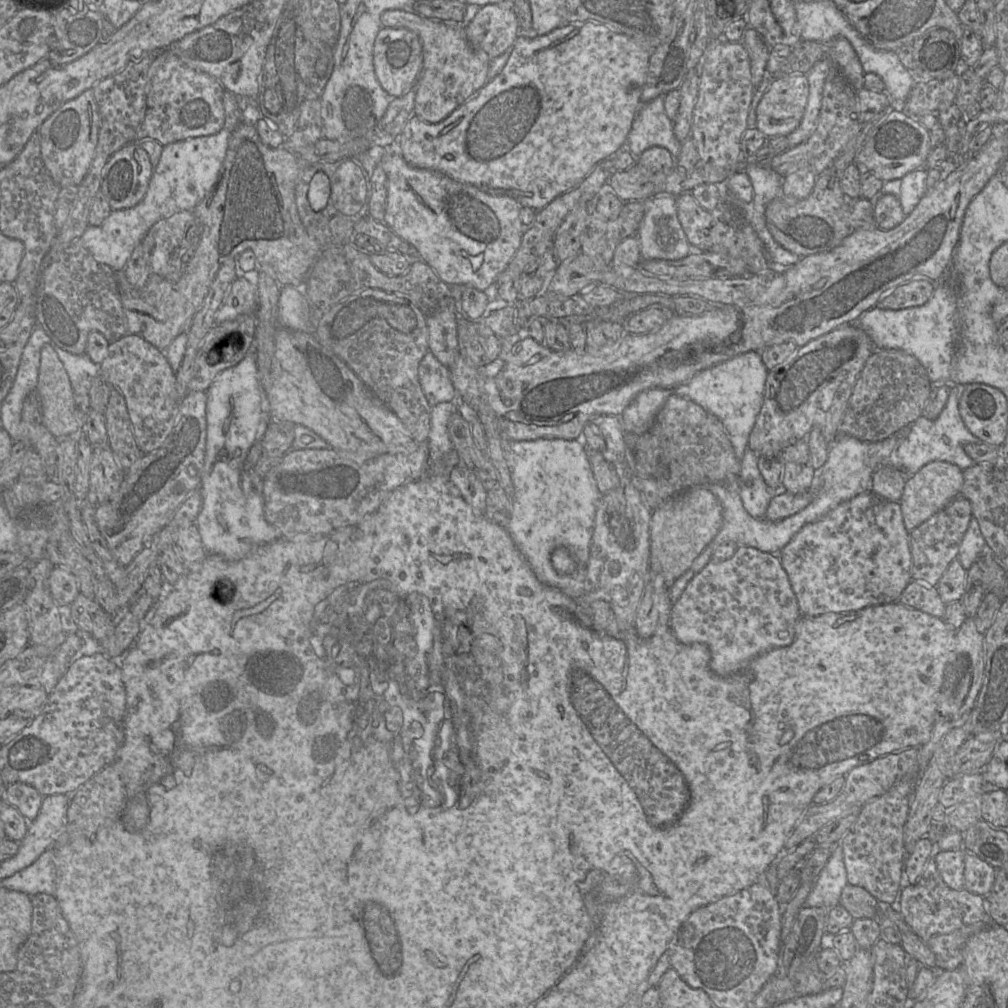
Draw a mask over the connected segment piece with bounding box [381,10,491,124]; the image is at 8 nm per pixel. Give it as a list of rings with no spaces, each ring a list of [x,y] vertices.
[[[386,10],[381,15],[382,27],[406,28],[415,32],[422,44],[423,67],[416,84],[414,113],[423,121],[437,124],[473,97],[486,83],[491,59],[483,51],[475,50],[467,40],[464,26],[448,26],[442,20],[429,19],[405,10]]]

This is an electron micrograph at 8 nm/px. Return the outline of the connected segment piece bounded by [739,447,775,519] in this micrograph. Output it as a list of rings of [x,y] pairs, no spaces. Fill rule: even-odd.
[[[749,447],[746,448],[741,460],[739,477],[739,495],[745,510],[753,518],[763,519],[768,505],[775,495],[764,481],[758,469],[757,454]]]

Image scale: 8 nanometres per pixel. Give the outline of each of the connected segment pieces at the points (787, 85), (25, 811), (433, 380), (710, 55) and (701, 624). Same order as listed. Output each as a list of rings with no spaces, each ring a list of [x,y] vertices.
[[[805,74],[776,77],[757,107],[757,129],[767,136],[788,136],[800,124],[809,97]]]
[[[16,782],[1,790],[3,801],[6,801],[28,821],[33,821],[40,810],[43,797],[34,787]]]
[[[429,350],[419,363],[418,377],[430,407],[453,400],[456,390],[449,368],[440,363]]]
[[[710,40],[700,64],[698,97],[694,106],[691,138],[700,161],[719,167],[743,166],[741,140],[748,129],[748,115],[754,95],[751,61],[742,41]]]
[[[739,546],[731,558],[724,561],[713,561],[711,559],[711,561],[690,580],[679,599],[672,605],[669,626],[679,642],[686,645],[693,643],[703,643],[707,645],[711,655],[710,669],[719,676],[729,676],[739,671],[758,655],[775,648],[789,646],[794,641],[796,627],[801,618],[802,614],[798,606],[797,598],[791,587],[788,575],[781,565],[780,556],[762,552],[749,546]]]

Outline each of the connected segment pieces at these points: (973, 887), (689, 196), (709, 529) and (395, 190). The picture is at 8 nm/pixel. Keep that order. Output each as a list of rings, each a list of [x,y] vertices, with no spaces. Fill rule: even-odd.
[[[972,852],[964,855],[964,888],[985,896],[991,890],[996,877],[996,868],[980,859]]]
[[[692,192],[677,196],[676,206],[678,219],[693,250],[709,251],[713,215],[697,203]]]
[[[692,487],[668,499],[652,511],[650,521],[649,572],[660,576],[670,588],[675,580],[685,573],[699,554],[717,535],[723,524],[722,506],[716,496],[706,487]]]
[[[382,147],[380,152],[380,164],[383,167],[387,176],[387,202],[384,215],[384,224],[386,224],[397,236],[402,240],[413,246],[422,261],[429,265],[437,274],[437,276],[447,285],[471,286],[479,291],[486,291],[486,289],[495,283],[498,276],[506,269],[513,256],[519,249],[523,235],[525,233],[525,226],[520,218],[520,204],[513,198],[508,196],[492,196],[489,195],[473,185],[460,183],[441,173],[411,167],[401,156],[400,149],[395,147]]]

